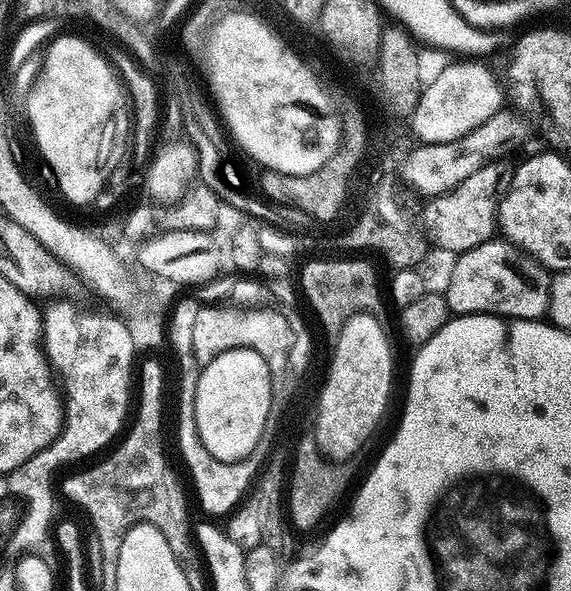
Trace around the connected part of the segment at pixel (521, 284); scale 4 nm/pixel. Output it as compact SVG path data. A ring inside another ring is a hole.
M493 238L459 253L449 288L443 292L449 313L539 320L548 311L549 269L503 238Z

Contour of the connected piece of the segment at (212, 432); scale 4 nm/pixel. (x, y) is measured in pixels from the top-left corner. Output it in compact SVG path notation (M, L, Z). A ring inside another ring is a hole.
M235 348L218 354L211 362L203 365L198 377L197 394L194 398L194 414L197 418L198 434L206 450L222 462L234 463L244 460L257 446L271 411L271 374L266 358L249 348Z

